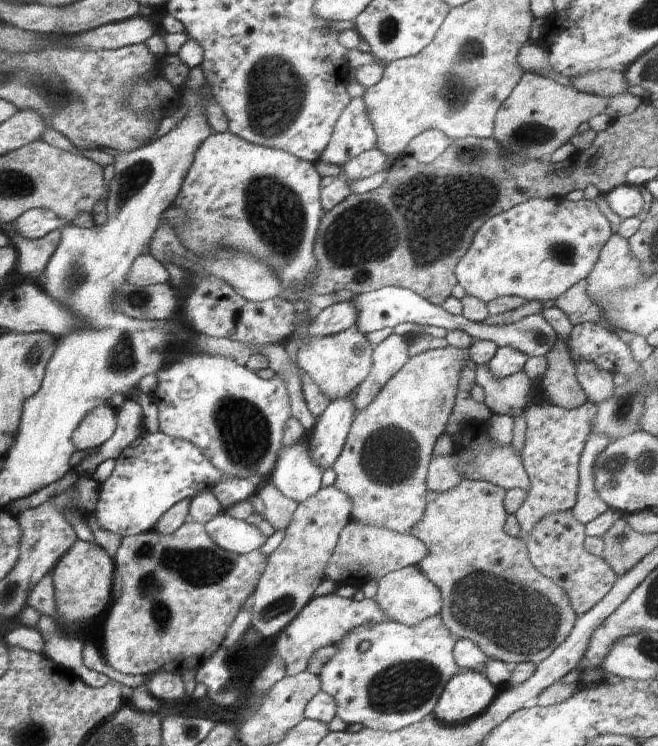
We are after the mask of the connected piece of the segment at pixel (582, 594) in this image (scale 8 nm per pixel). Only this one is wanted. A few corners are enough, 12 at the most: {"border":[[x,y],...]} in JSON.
{"border":[[568,510],[545,516],[526,540],[534,568],[568,593],[578,616],[617,579],[584,548]]}

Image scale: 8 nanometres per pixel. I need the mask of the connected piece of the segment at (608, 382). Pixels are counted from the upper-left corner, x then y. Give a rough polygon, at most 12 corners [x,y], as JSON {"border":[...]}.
{"border":[[590,361],[575,364],[588,401],[597,405],[613,395],[612,373]]}

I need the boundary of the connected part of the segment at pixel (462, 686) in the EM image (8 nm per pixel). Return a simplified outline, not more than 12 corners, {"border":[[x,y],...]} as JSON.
{"border":[[462,670],[432,714],[451,725],[484,713],[499,691],[485,673]]}

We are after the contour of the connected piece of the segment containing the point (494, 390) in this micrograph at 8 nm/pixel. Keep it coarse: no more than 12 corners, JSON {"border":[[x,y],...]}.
{"border":[[477,366],[475,384],[493,414],[523,410],[532,382],[523,370],[497,380]]}

